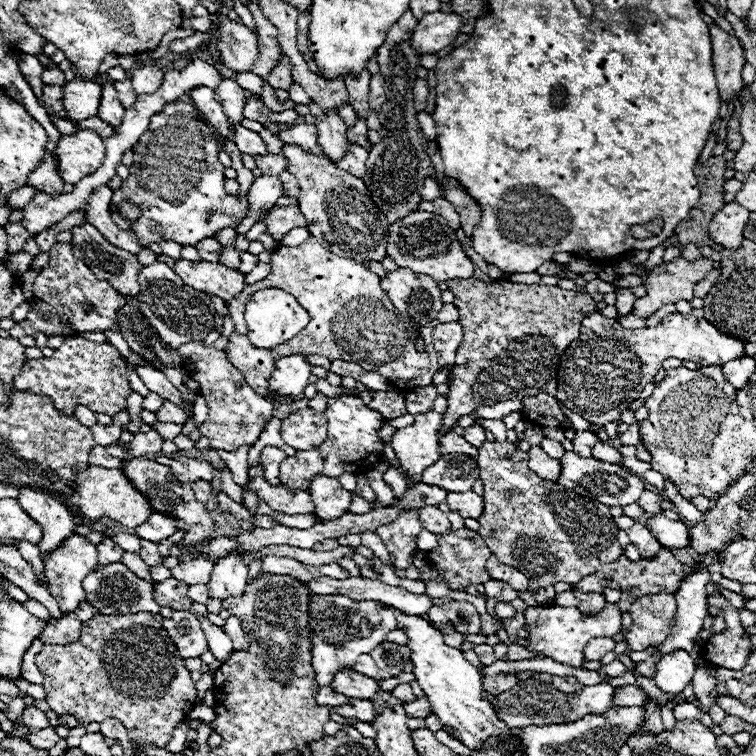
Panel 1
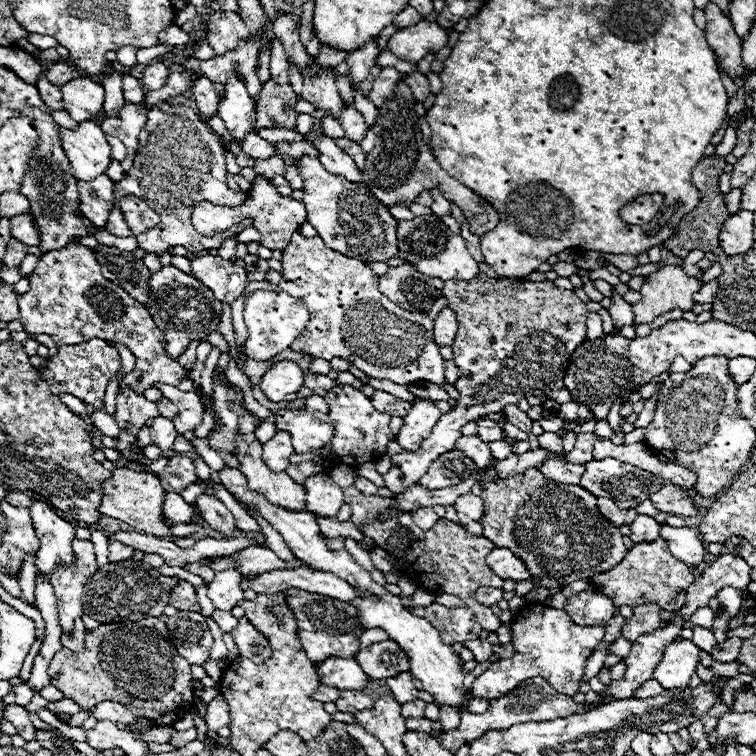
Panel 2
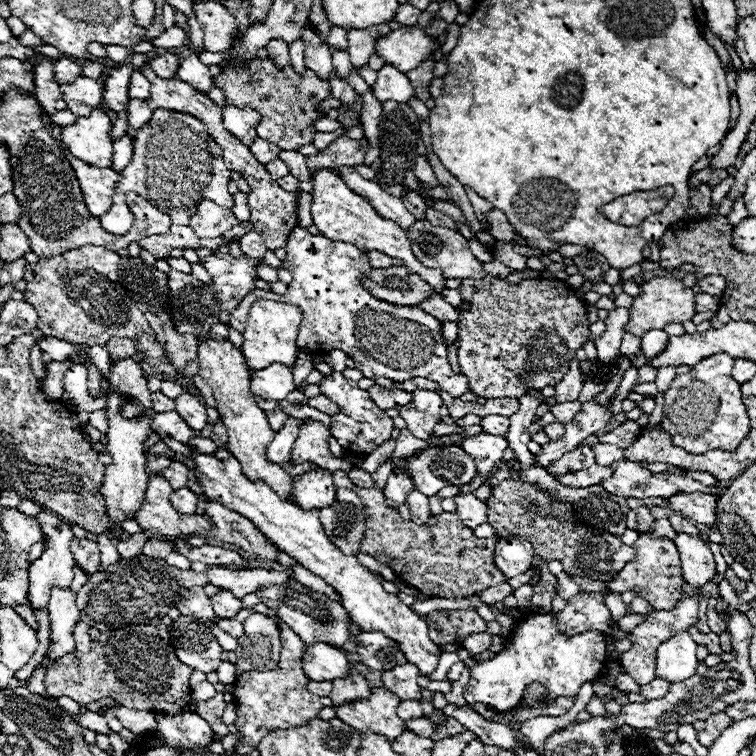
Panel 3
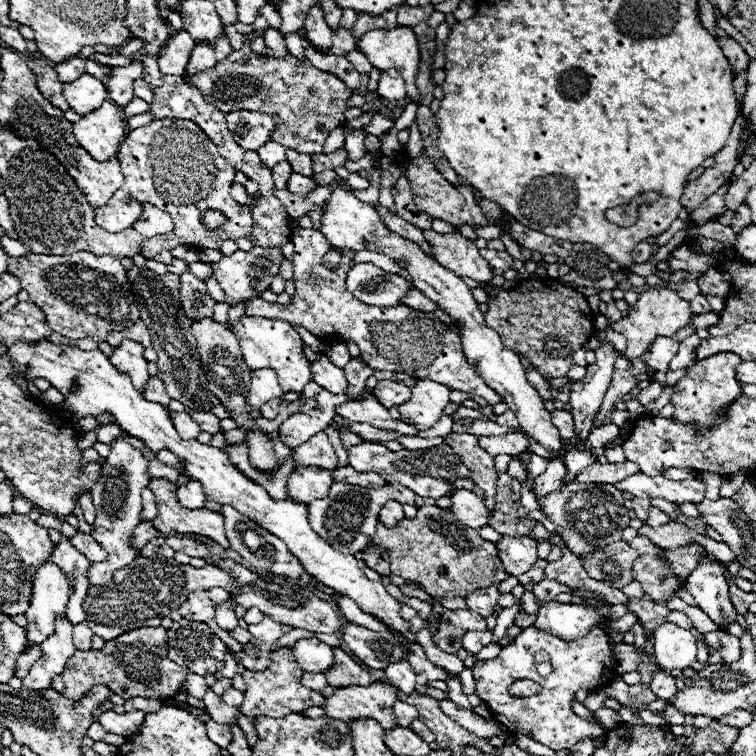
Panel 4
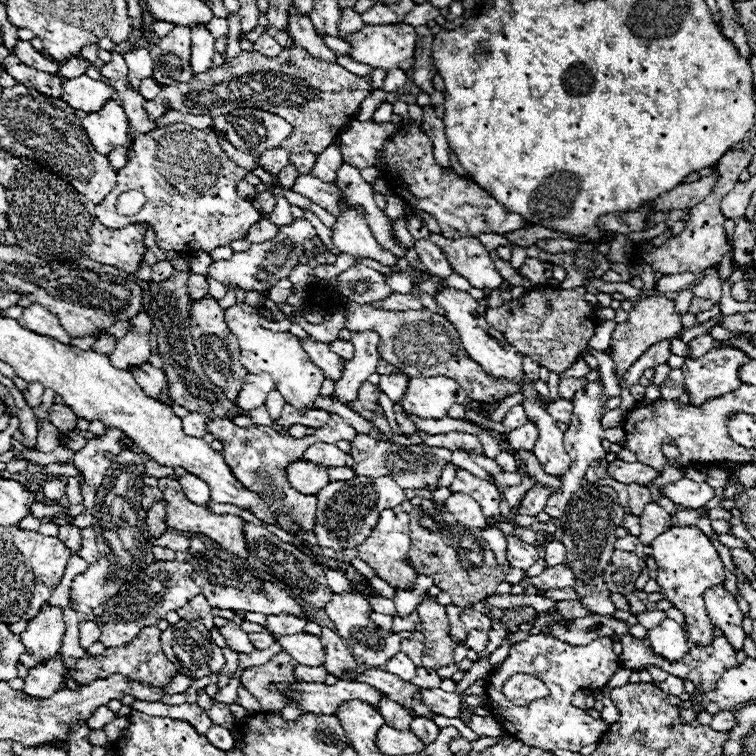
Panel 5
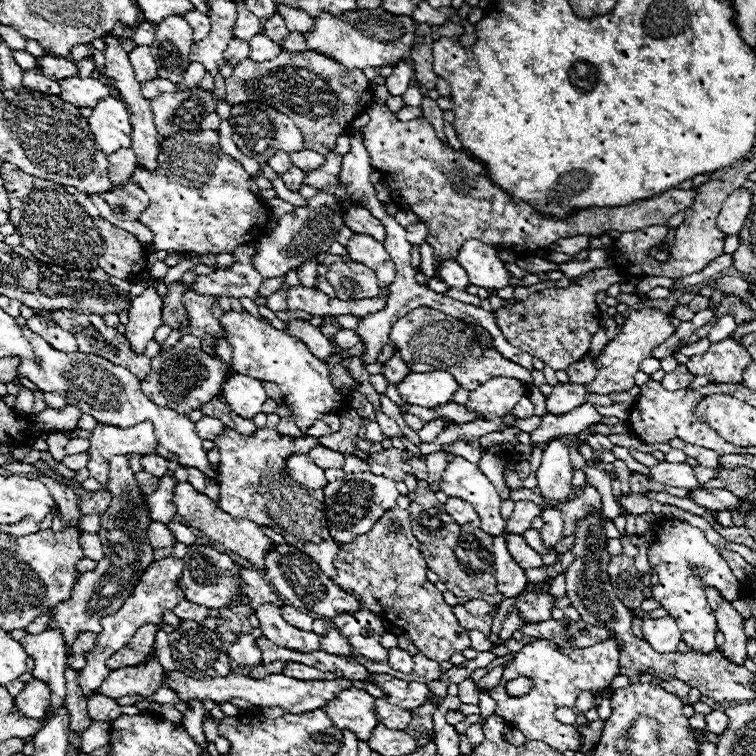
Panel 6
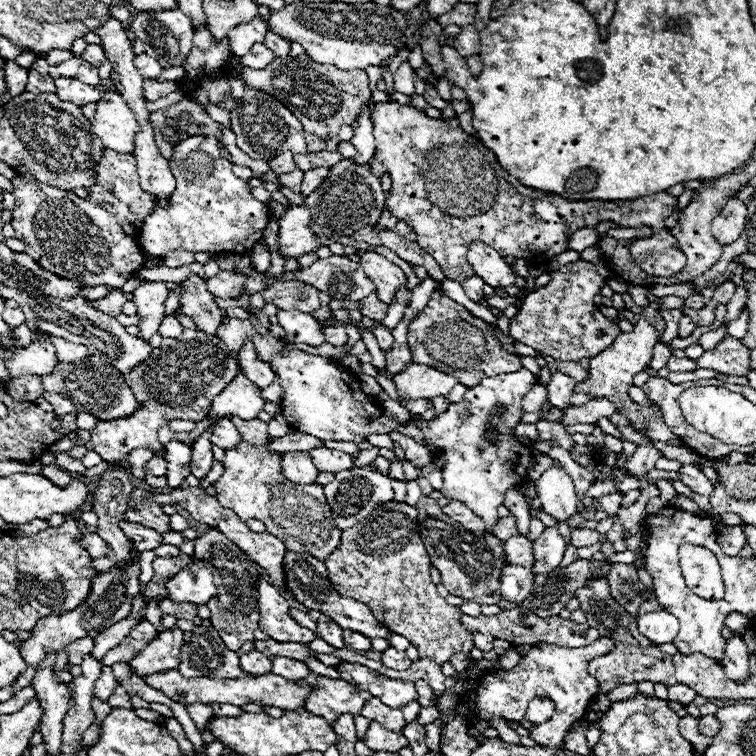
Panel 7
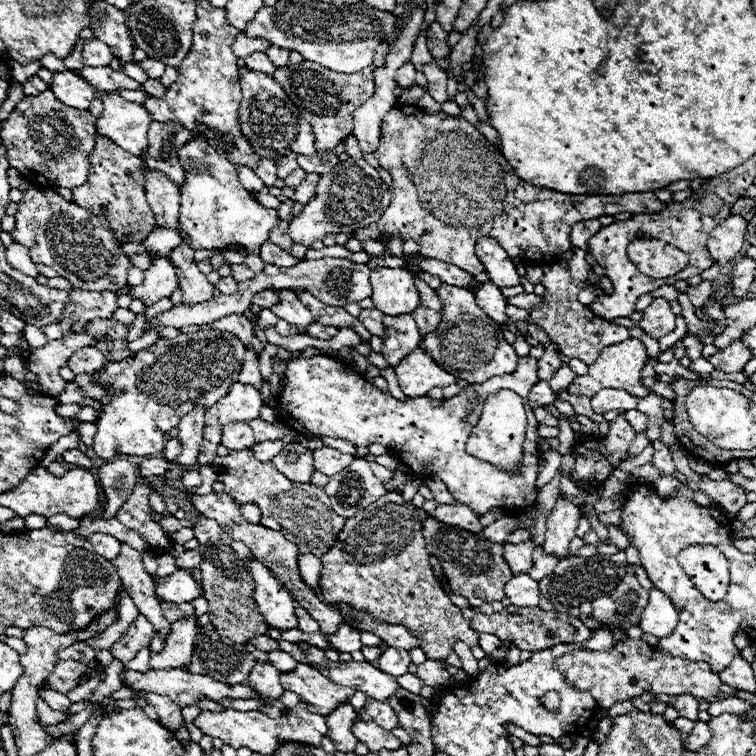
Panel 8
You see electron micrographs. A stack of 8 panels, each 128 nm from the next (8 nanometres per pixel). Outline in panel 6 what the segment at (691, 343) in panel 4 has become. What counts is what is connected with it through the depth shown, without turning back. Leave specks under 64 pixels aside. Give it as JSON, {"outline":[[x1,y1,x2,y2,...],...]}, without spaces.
{"outline":[[732,314,722,316,722,318,716,322,716,326,712,326,712,330,710,330,710,334,708,334,710,342,714,344,714,342,720,342,720,340,728,338,728,336,736,330,736,326,738,326,738,324,736,324,736,320,734,320]]}

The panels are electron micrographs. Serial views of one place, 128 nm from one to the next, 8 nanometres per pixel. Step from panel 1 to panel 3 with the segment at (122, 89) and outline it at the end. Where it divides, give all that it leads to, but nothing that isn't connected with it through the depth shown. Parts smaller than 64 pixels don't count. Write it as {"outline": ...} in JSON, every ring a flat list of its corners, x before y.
{"outline":[[134,72,132,80,130,80,128,96,130,96,130,98,140,98,140,100,150,98,150,82,148,82,140,72]]}

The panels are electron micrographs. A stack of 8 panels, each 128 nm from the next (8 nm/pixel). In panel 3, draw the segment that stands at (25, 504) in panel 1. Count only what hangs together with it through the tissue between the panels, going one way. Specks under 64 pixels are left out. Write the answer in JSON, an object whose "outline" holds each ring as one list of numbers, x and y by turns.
{"outline":[[42,510,36,520,42,524,42,530,46,532,46,548,42,552,42,556,38,560,34,560,30,564,30,572,28,572,28,600,30,600,30,606,34,610,46,610,48,606,48,600,50,600,50,592,52,588,70,588,72,584,72,578,74,578,74,558,72,558,72,552,70,552,70,542,74,540,72,536,72,530,66,522,62,522,58,516,54,516,50,510]]}

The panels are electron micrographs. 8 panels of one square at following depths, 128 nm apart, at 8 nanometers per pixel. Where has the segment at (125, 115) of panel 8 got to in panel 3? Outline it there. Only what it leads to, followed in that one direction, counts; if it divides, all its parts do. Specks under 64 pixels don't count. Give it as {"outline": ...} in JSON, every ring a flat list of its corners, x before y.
{"outline":[[100,104,88,118,78,118,76,124,66,126,62,130,62,142,74,156,86,160,86,164,110,168,114,154,110,130,112,120,104,104]]}

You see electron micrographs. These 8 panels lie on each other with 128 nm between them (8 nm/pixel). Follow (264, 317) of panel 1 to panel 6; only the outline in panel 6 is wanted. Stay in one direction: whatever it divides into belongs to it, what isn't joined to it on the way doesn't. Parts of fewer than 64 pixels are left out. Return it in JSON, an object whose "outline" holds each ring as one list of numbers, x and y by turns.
{"outline":[[224,312,220,324,224,328,226,342,232,346,232,370,276,382,284,394,284,404,304,434,308,434,314,422,326,414,338,416,342,410,350,408,350,396,336,390,328,364,310,354,310,350,300,340,288,336,284,330,276,330,270,324,260,322,248,312]]}

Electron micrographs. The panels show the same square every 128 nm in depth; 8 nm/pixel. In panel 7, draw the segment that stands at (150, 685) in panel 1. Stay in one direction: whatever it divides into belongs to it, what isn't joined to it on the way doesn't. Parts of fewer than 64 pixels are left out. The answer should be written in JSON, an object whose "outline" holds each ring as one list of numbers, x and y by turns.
{"outline":[[142,620,140,624,136,624,136,628,118,644,114,646,104,658,102,662,106,666,112,666,116,662,130,662,134,656,138,656,138,652,142,652,142,648,146,648,146,644,150,644,150,640,154,640,158,636,156,628,148,622]]}

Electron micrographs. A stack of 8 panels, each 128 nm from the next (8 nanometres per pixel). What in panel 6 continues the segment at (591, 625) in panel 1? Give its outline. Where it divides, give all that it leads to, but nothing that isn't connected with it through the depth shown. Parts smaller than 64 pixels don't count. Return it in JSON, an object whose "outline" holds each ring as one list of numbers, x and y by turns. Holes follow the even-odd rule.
{"outline":[[614,638,598,642,588,648,560,648,548,640,534,640,514,654,514,660,506,666,502,680,486,690,496,702,496,714,502,716,508,726,518,728,528,740,540,740,558,752,580,748,580,734,576,726,562,724,554,718,554,710,570,708,576,712,576,724,588,724,584,714,576,708,576,698,586,690,608,688,614,676,618,676,618,644],[518,676,532,680,532,690,524,696,506,694,506,684]]}

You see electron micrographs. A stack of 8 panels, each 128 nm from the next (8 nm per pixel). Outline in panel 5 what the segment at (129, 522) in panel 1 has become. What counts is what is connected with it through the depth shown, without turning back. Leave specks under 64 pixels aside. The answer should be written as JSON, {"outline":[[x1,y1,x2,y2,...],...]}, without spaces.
{"outline":[[160,478,158,480,158,488,164,494,164,500,168,502,168,526,180,532,194,532,194,534,206,534,208,538,212,538,214,542,218,542,226,552,232,552,240,558,248,558,248,542,246,542,246,534,244,534,244,520,240,516,234,514,214,514,208,510,208,506,198,506,194,502,190,502,186,498,186,494,182,492,182,486,178,480,172,478]]}

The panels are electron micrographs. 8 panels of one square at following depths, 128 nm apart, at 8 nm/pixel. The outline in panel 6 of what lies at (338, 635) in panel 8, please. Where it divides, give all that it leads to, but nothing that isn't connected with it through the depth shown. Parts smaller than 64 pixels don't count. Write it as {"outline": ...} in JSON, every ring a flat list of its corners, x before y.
{"outline":[[362,608,354,616,336,616,332,622,338,624,338,630,342,632,342,636,350,640,356,654,372,662,388,660,388,650,380,646,380,636,384,634,384,626,374,612]]}

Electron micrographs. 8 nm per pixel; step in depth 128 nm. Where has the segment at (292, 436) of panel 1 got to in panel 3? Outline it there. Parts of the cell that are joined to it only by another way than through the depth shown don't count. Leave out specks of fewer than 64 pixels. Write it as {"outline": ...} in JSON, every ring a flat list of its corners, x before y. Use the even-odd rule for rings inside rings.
{"outline":[[266,410,266,418,272,430,277,432,282,428,284,421,288,418,288,415,282,412,282,410],[312,420,306,424,306,428,300,430,300,436,298,440,294,442,294,448,292,448,292,460,296,464,316,464,318,468,324,468,324,470,330,470,334,472,336,470,344,470,348,473,353,464,342,458,336,458,332,456,330,452,330,446,328,446,328,438,330,438,330,430,324,428,320,422]]}

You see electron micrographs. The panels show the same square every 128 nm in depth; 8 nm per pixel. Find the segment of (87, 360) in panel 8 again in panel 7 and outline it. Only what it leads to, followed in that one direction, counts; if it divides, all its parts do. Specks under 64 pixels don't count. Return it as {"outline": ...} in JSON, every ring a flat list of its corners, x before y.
{"outline":[[42,332,42,340,50,340,52,344,56,344,58,348,58,360,60,362,66,362,66,364,76,364,80,360,88,360,90,358,90,352,86,346,82,344,72,344,64,338,58,338,58,336,52,336,48,332]]}

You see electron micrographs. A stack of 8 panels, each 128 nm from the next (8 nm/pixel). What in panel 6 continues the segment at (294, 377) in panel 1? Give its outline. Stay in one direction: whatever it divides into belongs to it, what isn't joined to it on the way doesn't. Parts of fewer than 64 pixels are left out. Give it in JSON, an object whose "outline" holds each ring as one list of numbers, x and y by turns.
{"outline":[[234,374,224,382,222,398,234,412,238,412,238,416,254,418,258,412,262,412,262,404,268,396,260,380,246,374]]}

